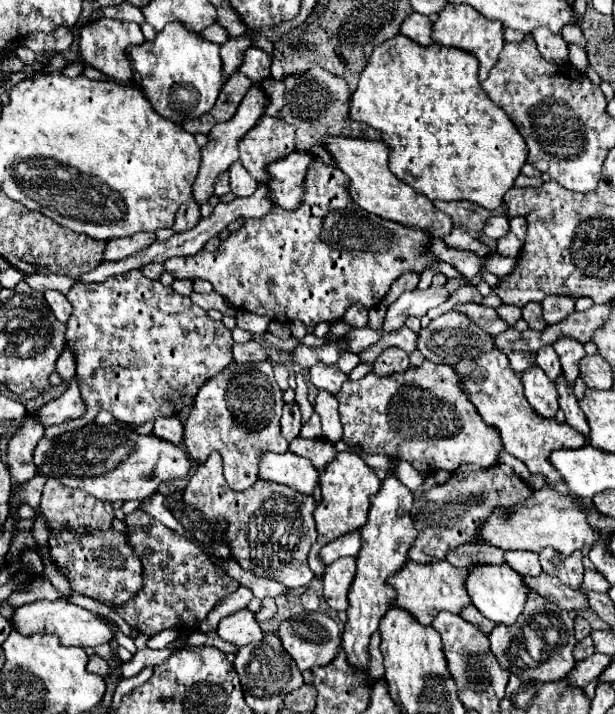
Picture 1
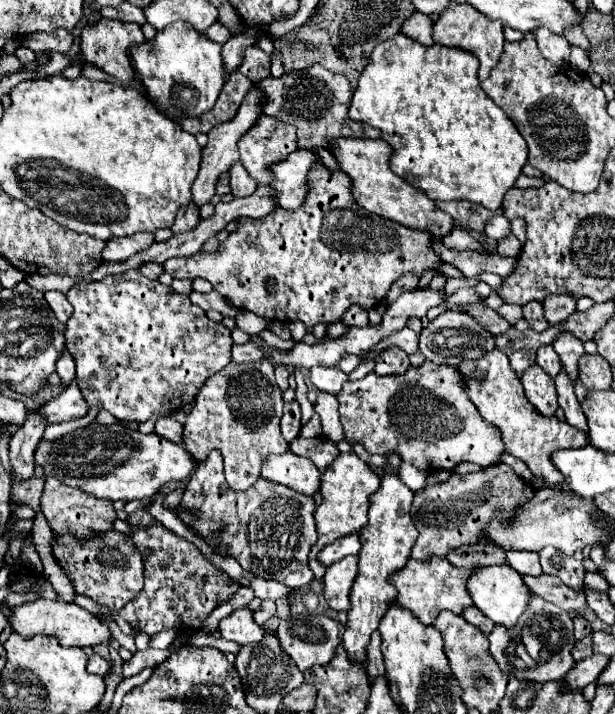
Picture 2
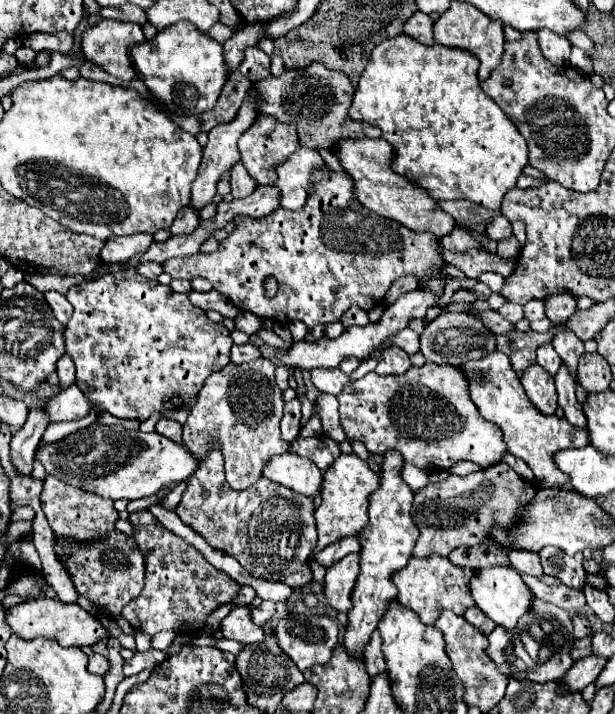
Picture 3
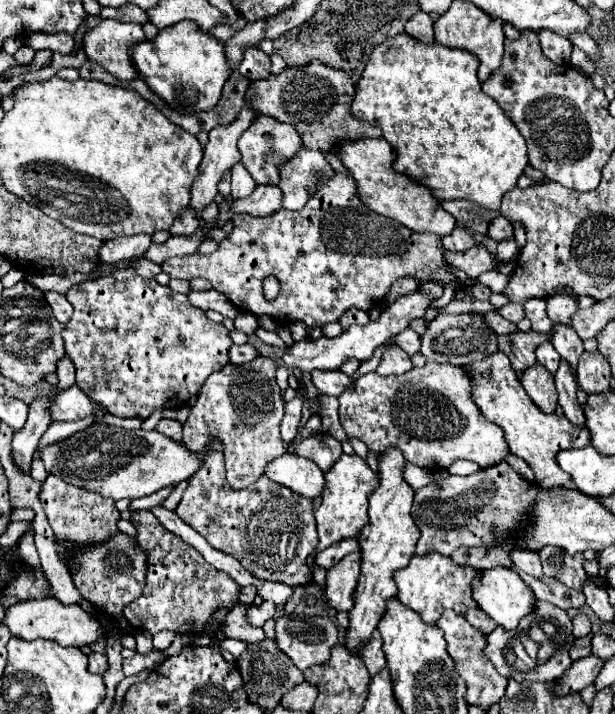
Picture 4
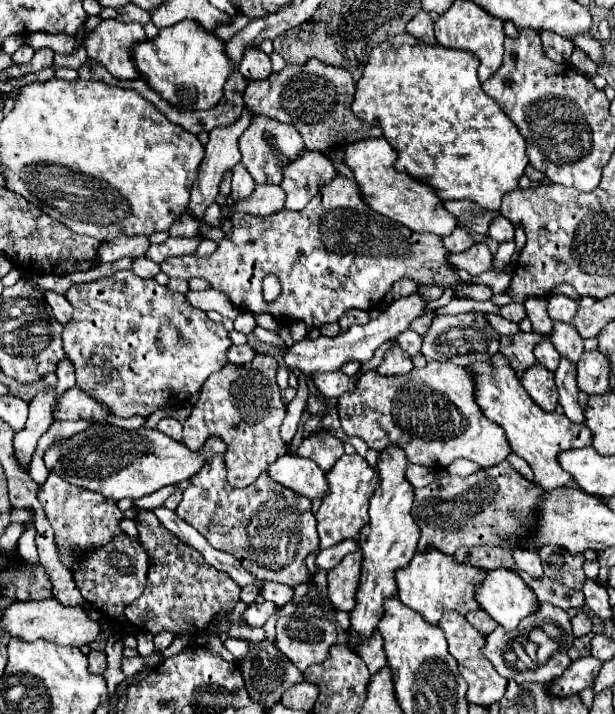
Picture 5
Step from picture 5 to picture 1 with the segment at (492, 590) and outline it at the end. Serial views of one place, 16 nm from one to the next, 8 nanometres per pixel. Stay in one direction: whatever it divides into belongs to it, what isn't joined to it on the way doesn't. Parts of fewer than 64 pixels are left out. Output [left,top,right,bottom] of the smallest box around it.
[466,564,528,626]

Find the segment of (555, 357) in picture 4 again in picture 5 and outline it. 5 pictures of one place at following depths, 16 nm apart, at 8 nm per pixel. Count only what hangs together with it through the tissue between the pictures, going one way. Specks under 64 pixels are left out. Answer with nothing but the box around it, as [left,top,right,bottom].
[534,340,560,370]

